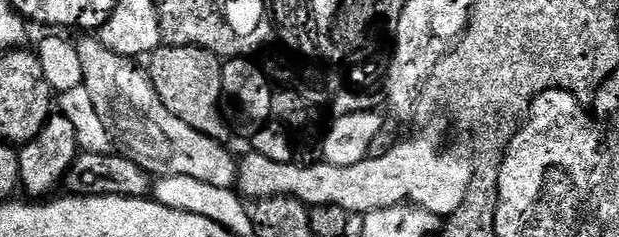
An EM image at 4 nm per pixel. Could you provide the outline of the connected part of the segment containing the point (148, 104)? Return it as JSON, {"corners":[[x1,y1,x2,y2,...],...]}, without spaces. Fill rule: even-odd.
{"corners":[[100,37,82,38,85,39,78,41,76,47,83,63,83,85,99,119,126,158,135,160,150,176,191,176,212,187,229,190,236,187,239,162,229,155,228,145,203,136,203,132,195,132,191,124,183,124,179,116,167,112,167,104,159,100,159,92,155,92,148,73,142,67,140,70,134,59,111,52]]}

